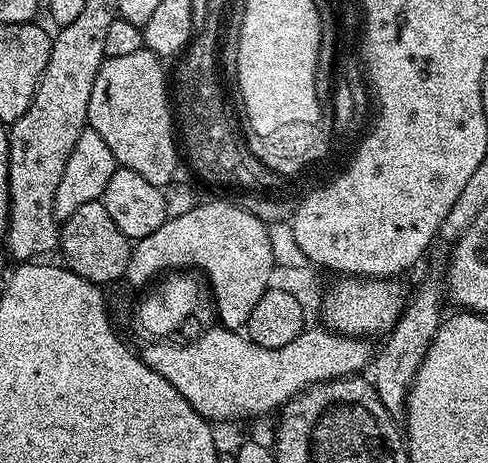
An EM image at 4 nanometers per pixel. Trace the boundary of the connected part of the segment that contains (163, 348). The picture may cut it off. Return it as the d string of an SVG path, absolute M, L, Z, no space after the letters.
M222 328L204 330L199 337L184 341L181 346L175 340L151 340L147 343L148 346L141 350L146 366L153 368L157 376L165 376L165 380L169 380L169 384L173 384L173 388L177 388L185 400L189 400L192 408L212 424L231 422L234 418L249 418L253 414L267 414L275 409L278 411L309 386L328 382L331 378L349 378L366 371L373 357L370 341L353 338L350 334L336 334L334 330L326 328L305 328L297 340L272 350L261 348L242 333Z

